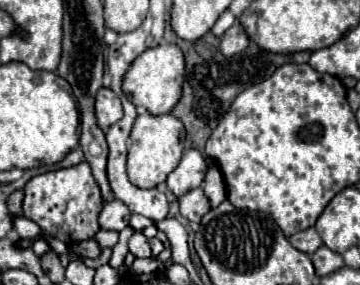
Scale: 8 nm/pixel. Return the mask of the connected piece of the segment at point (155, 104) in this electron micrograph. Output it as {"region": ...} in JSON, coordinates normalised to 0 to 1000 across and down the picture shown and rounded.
{"region":[[[436,158],[425,172],[408,172],[364,235],[353,242],[353,263],[342,270],[342,326],[375,361],[381,375],[408,382],[419,404],[458,404],[469,396],[486,361],[503,340],[503,298],[508,298],[508,186],[486,158]]]}

